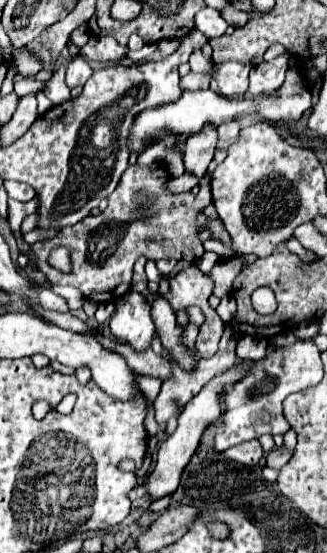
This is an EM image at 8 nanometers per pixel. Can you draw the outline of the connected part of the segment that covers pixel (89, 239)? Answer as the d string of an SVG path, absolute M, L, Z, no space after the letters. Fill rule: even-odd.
M154 163L150 167L130 165L116 189L108 195L108 207L92 217L88 215L80 223L72 227L64 227L54 239L38 241L32 245L36 255L36 267L44 271L44 275L54 285L72 285L82 291L82 295L94 303L108 303L120 299L120 295L130 291L132 267L138 257L146 259L162 259L172 257L178 261L198 261L204 253L202 241L196 237L196 213L210 205L208 183L200 185L200 193L194 197L190 191L180 195L168 195L164 191L164 183L168 181L168 171L164 163ZM138 201L148 201L146 217L138 217L134 209L138 209ZM66 247L72 259L72 271L62 273L48 263L48 257L54 249Z

